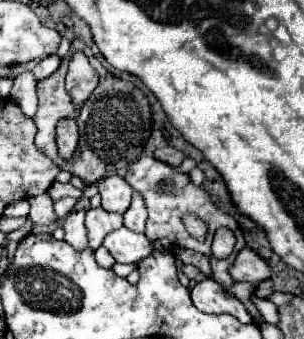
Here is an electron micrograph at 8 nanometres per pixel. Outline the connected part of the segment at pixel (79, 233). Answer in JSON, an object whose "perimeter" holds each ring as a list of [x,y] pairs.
{"perimeter":[[[73,210],[65,222],[65,242],[69,242],[75,250],[85,250],[89,246],[89,236],[85,234],[85,210]]]}

